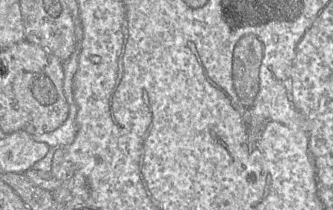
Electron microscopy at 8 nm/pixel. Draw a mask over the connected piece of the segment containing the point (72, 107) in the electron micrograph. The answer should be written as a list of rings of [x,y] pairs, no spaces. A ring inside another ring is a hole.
[[[77,69],[72,77],[67,77],[67,81],[63,81],[64,95],[68,104],[67,119],[59,128],[52,132],[39,135],[31,135],[35,141],[46,143],[49,147],[53,148],[67,147],[74,141],[77,133],[76,118],[78,112],[78,107],[75,102],[73,93],[73,80],[76,72]]]

